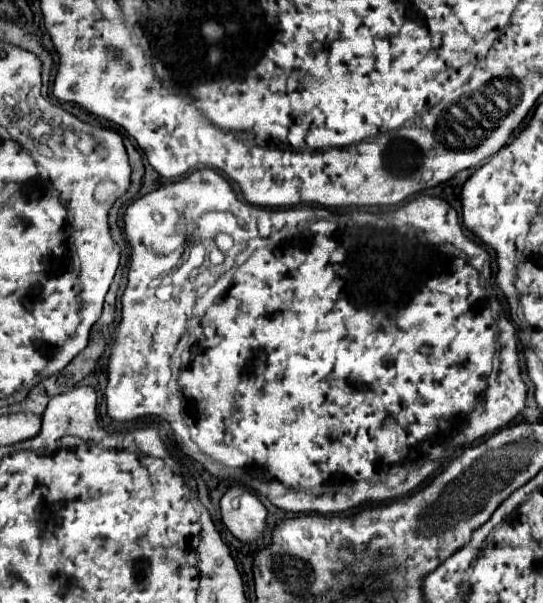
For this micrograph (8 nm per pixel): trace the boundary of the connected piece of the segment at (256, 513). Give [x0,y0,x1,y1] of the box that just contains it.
[221,485,267,541]

